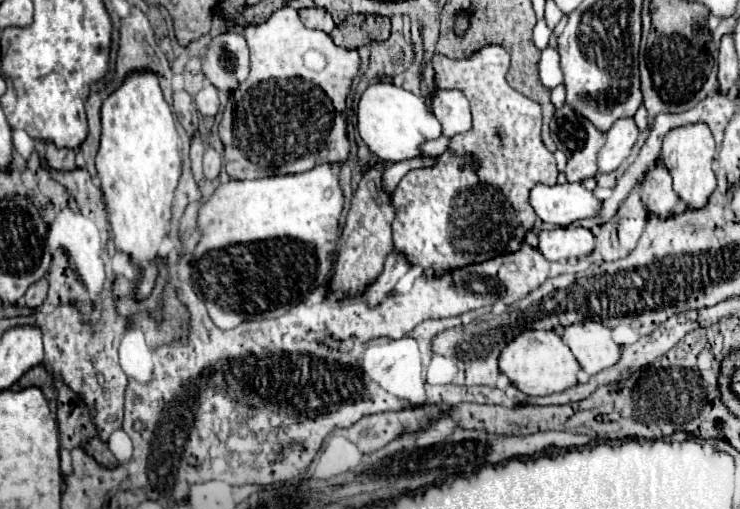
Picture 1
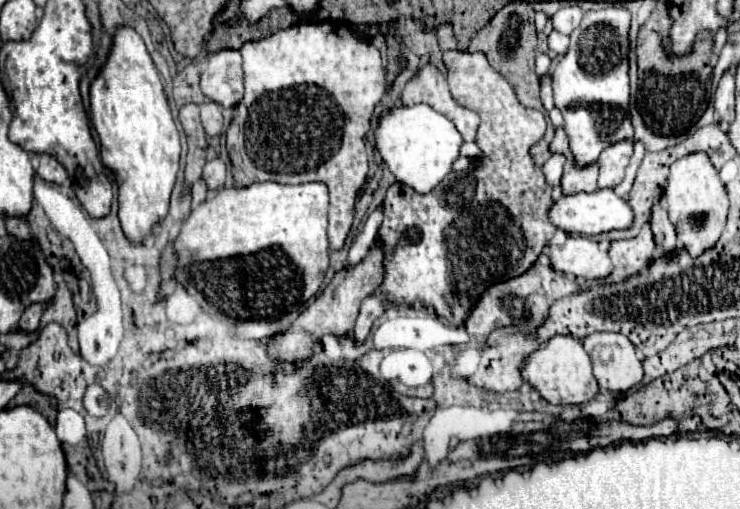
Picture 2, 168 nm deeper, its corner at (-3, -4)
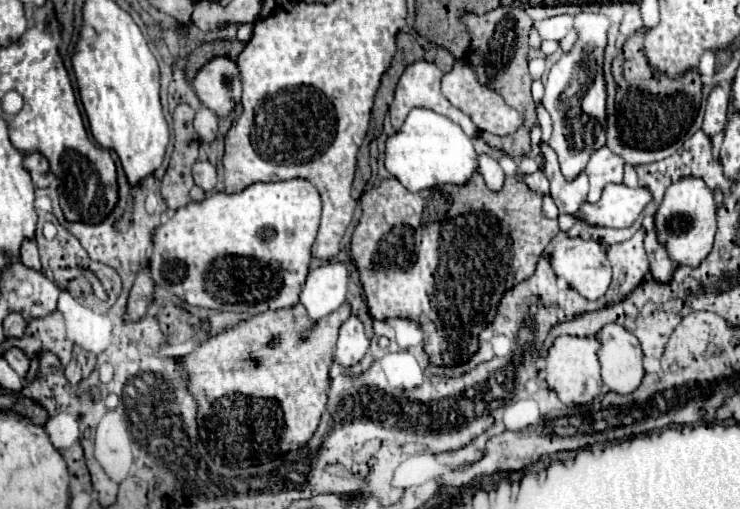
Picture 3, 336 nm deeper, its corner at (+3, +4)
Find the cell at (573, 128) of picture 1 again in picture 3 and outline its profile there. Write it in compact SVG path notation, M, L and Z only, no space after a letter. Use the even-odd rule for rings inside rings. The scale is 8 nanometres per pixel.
M540 142L540 150L546 156L544 174L550 182L550 196L554 204L558 206L560 214L576 214L588 194L586 174L582 172L576 180L564 182L564 176L560 174L560 166L556 162L556 154L552 154L552 148L546 142Z

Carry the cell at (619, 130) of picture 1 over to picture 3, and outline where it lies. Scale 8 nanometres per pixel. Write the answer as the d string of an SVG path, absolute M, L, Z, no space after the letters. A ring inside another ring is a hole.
M604 146L604 148L596 150L596 154L592 154L592 158L590 158L590 162L588 162L584 172L590 178L588 202L598 202L606 184L610 184L610 182L620 184L622 182L624 162L620 162L620 158L616 158L616 154L612 154Z

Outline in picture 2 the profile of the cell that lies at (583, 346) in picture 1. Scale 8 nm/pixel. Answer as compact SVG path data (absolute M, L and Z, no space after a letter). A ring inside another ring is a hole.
M594 332L582 340L600 390L626 392L642 380L642 364L624 334Z

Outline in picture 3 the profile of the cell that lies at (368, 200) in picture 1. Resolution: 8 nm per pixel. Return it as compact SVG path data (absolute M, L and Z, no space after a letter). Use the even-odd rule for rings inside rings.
M342 304L338 310L330 312L318 322L310 320L302 306L296 306L292 310L268 310L248 320L242 320L242 324L202 342L190 354L180 356L176 360L188 374L188 392L192 394L200 412L196 420L200 440L218 464L248 468L308 446L326 410L326 390L330 384L328 372L332 364L332 352L336 346L338 330L348 318L348 304ZM272 334L280 338L280 346L272 346L272 350L268 350L264 342L268 342ZM252 354L260 354L260 362L252 362Z

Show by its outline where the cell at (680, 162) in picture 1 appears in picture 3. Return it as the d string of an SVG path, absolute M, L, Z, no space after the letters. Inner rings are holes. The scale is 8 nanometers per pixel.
M680 178L672 184L654 216L658 242L666 248L668 256L678 266L700 266L700 262L710 254L714 234L716 234L716 204L714 194L700 182L700 178Z

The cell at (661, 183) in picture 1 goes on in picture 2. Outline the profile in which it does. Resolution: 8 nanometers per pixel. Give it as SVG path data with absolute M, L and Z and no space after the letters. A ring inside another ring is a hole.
M656 200L652 206L652 232L654 232L654 242L660 246L664 254L674 254L676 250L676 228L668 218L668 210L664 206L664 200Z

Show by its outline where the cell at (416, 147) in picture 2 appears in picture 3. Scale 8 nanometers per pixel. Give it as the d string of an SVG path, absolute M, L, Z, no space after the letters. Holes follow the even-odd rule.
M414 108L402 130L386 142L386 170L398 178L410 192L456 184L466 186L478 172L478 160L472 140L450 118L444 118L432 110Z

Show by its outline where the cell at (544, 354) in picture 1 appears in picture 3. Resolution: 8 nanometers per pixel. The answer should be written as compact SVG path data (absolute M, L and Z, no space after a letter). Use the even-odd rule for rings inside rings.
M560 336L552 344L546 356L546 382L554 392L558 392L558 398L564 404L588 404L600 396L602 378L600 378L598 350L600 350L598 338Z

